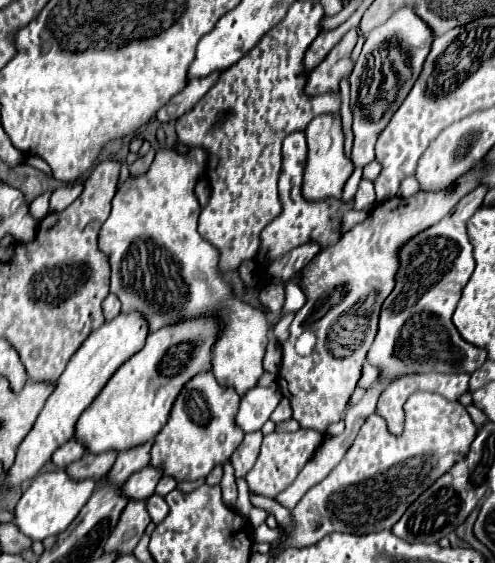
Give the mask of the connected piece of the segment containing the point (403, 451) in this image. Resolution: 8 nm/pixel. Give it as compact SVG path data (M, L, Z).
M413 393L407 399L407 409L404 412L405 426L401 435L391 435L387 431L385 421L377 413L363 423L355 443L343 457L343 461L321 483L311 487L311 491L307 491L307 495L293 509L293 517L297 525L293 529L287 529L287 533L291 535L287 547L307 547L335 531L367 535L373 531L391 529L401 519L405 509L435 479L439 479L441 473L445 473L453 463L457 463L467 453L467 447L471 445L471 439L475 437L477 431L473 419L469 417L467 409L461 403L447 401L437 393Z

